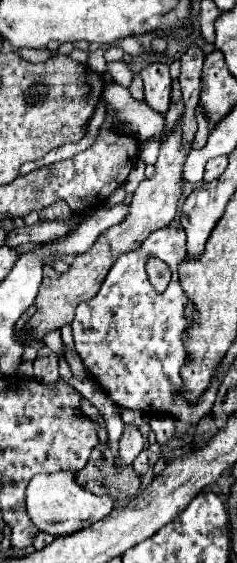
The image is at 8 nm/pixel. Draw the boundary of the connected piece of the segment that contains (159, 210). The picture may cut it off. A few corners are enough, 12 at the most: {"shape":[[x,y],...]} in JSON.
{"shape":[[177,128],[131,212],[65,274],[43,266],[33,340],[73,322],[113,262],[173,222],[187,150]]}

